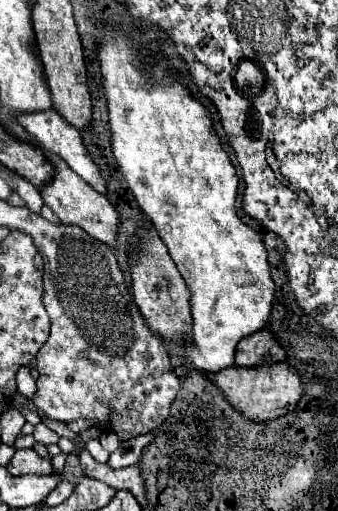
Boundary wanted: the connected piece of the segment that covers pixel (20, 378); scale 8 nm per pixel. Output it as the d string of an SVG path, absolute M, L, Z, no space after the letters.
M23 365L23 367L17 371L17 389L19 389L23 395L27 395L29 399L33 397L33 391L35 391L35 379L31 377L27 365Z

